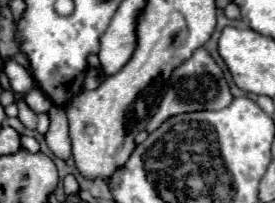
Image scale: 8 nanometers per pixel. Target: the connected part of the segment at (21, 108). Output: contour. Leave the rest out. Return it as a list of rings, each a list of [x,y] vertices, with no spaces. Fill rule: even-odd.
[[[20,98],[18,102],[18,120],[24,124],[24,126],[28,126],[28,128],[36,128],[36,122],[38,122],[38,118],[36,118],[36,114],[28,108],[28,104]]]

